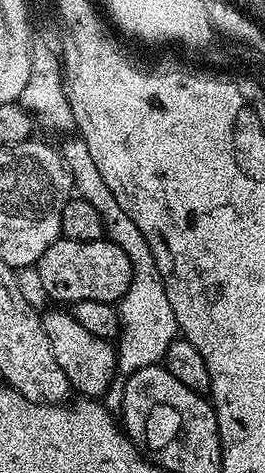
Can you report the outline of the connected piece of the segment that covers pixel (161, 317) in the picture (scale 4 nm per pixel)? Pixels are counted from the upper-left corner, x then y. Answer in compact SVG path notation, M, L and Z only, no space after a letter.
M71 135L61 145L63 162L71 173L73 189L80 197L84 197L97 211L101 211L106 240L117 243L125 255L129 255L129 263L133 267L133 279L129 283L129 291L117 303L121 336L117 341L117 373L125 379L141 367L160 364L169 349L169 343L177 339L179 324L173 315L173 307L169 307L169 295L165 295L165 283L161 279L161 271L157 271L157 263L153 263L153 251L149 251L149 243L145 243L145 235L137 228L137 223L121 211L121 203L113 199L113 191L105 179L101 179L101 171L97 168L89 147L85 147L82 137Z

